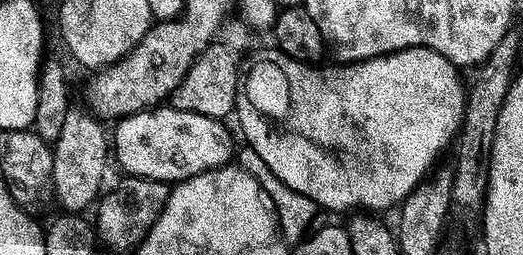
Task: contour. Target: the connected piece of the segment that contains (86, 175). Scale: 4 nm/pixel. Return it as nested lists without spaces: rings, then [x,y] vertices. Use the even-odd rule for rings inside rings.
[[[70,108],[67,120],[60,131],[59,138],[53,142],[54,159],[52,160],[52,176],[50,185],[53,197],[66,212],[86,212],[99,201],[103,193],[102,177],[106,174],[106,158],[108,162],[108,130],[103,123],[90,113],[89,109]]]

